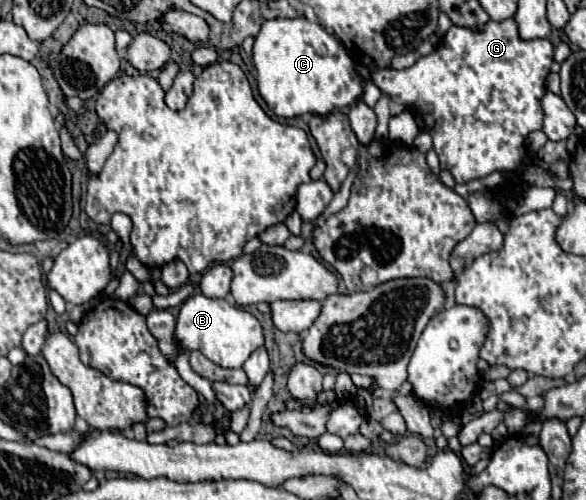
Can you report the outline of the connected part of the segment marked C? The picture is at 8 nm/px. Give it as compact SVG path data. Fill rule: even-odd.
M306 17L266 21L254 41L258 91L274 115L292 119L304 113L328 115L362 95L360 75L342 43Z

